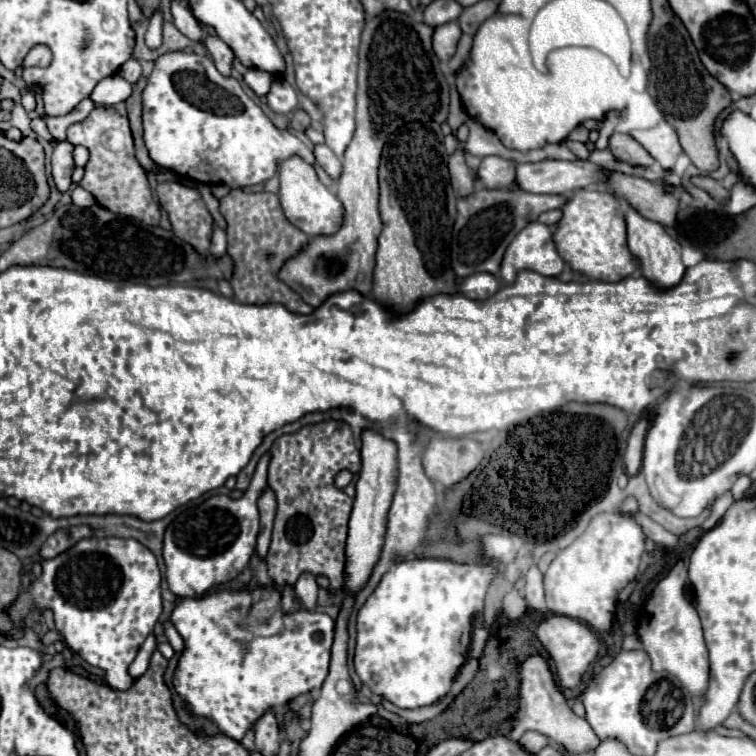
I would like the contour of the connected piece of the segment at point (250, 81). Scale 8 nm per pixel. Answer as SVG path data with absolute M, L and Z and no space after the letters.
M247 69L247 73L243 75L245 77L245 83L261 97L261 95L267 95L269 91L269 85L271 85L271 75L267 71L261 71L261 69Z

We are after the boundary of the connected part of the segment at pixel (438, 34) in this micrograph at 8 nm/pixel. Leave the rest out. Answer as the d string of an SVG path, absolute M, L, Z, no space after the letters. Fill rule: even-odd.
M451 21L451 23L435 27L435 33L433 33L433 51L435 51L435 55L439 57L441 63L447 63L453 57L459 37L461 37L461 31L459 31L457 21Z

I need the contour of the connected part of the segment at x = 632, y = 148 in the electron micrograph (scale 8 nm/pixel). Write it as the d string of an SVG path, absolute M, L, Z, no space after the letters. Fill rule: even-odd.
M613 133L609 139L609 151L619 159L635 167L653 165L653 157L627 133Z

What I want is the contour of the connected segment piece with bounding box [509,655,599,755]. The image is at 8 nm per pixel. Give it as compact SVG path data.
M531 655L521 667L521 709L519 709L515 727L509 733L509 737L519 741L519 737L529 729L535 729L535 731L547 735L553 743L561 745L571 755L589 753L589 751L595 751L599 747L599 739L591 731L589 723L585 719L577 717L567 707L567 701L551 675L547 661L541 655Z

